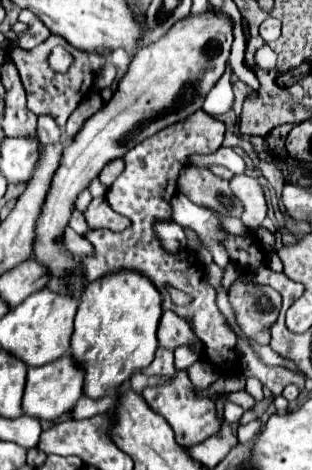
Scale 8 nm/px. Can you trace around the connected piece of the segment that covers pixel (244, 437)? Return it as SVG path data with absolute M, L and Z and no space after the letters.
M253 420L253 422L249 422L249 424L239 426L239 430L237 430L237 440L239 440L239 444L251 442L251 440L257 436L259 428L261 428L261 420Z

